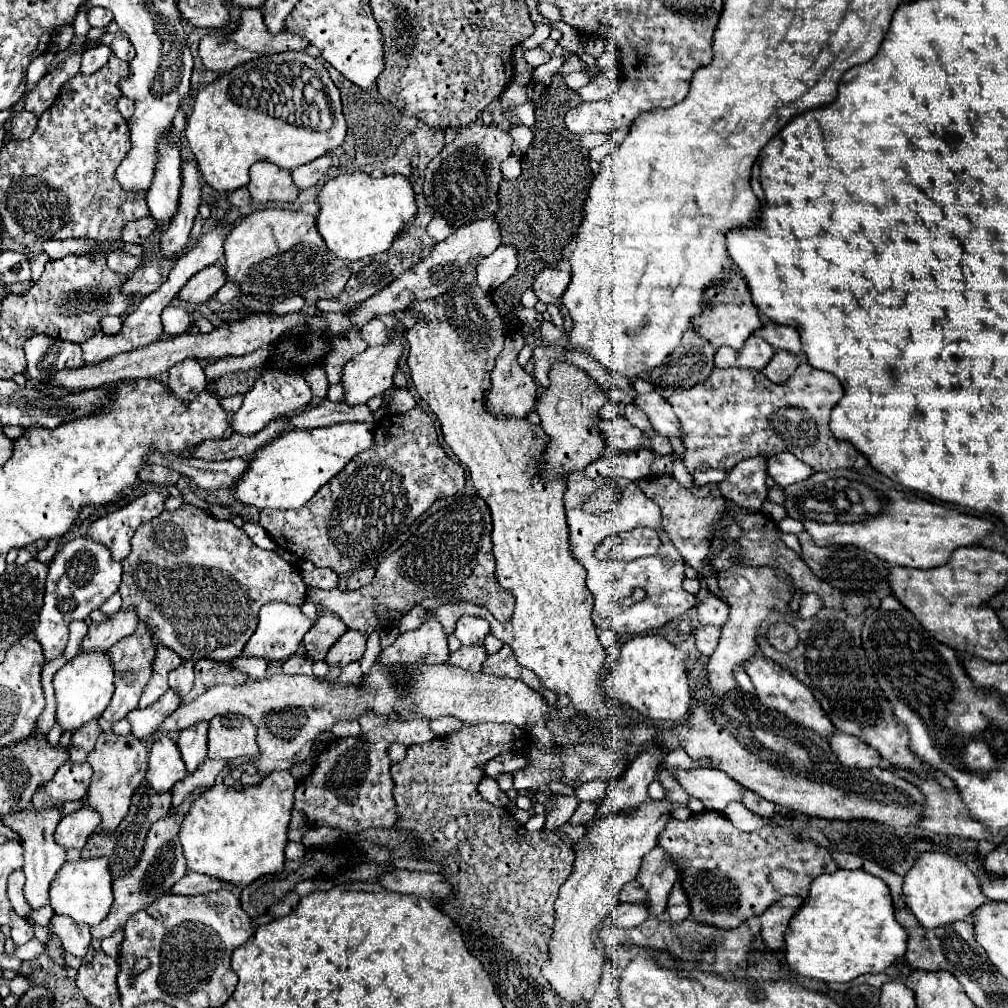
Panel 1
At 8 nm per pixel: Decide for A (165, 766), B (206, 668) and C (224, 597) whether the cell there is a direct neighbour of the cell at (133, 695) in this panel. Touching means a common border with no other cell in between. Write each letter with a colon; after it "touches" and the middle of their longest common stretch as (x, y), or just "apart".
A: apart
B: apart
C: touches (148, 629)

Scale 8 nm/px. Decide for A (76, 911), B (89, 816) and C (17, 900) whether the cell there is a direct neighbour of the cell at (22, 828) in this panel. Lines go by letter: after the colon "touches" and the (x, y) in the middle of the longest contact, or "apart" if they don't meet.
A: touches (51, 882)
B: touches (54, 836)
C: touches (22, 889)

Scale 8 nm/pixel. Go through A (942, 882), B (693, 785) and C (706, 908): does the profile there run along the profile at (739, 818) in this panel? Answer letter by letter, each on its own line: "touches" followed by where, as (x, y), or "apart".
A: apart
B: touches (729, 803)
C: touches (741, 829)

